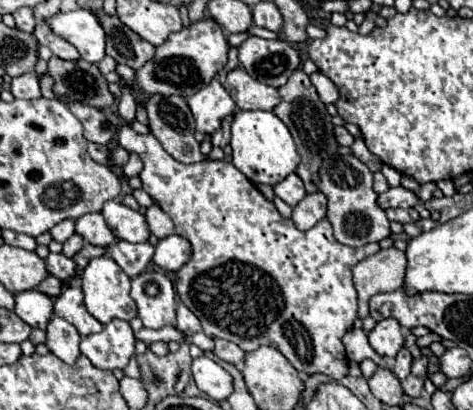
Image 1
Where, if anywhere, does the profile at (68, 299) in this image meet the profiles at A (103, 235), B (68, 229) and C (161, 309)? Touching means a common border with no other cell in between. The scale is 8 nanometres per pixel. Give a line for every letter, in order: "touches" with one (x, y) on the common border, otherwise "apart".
A: apart
B: apart
C: apart

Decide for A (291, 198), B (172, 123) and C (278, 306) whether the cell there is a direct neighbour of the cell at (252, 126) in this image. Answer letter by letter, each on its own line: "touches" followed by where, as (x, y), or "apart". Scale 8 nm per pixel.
A: touches (284, 178)
B: apart
C: touches (243, 174)

